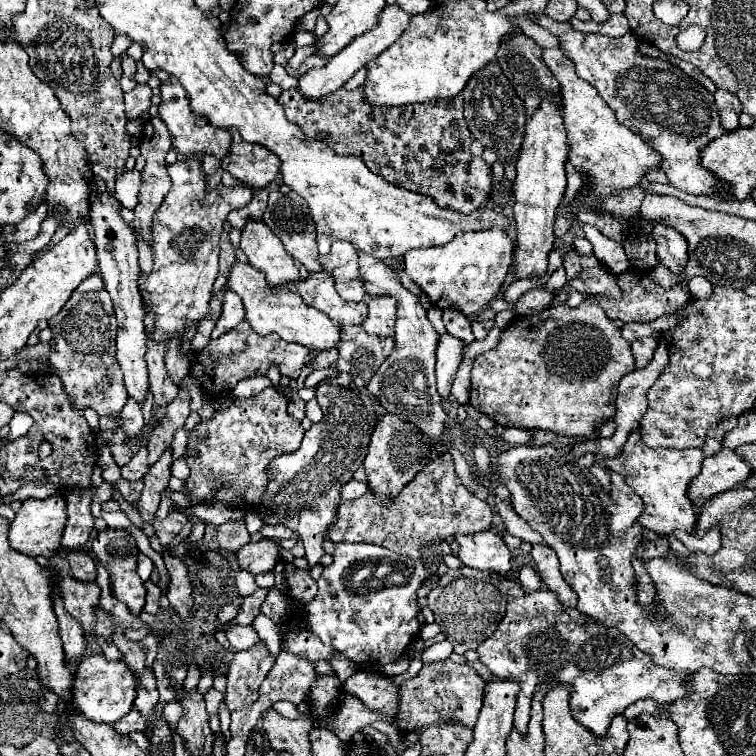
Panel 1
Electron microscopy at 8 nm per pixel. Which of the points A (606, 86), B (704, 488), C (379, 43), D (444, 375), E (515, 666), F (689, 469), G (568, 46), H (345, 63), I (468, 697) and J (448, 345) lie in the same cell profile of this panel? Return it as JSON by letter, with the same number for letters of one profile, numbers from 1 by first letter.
{"A":1,"B":2,"C":3,"D":4,"E":5,"F":6,"G":1,"H":3,"I":7,"J":4}

